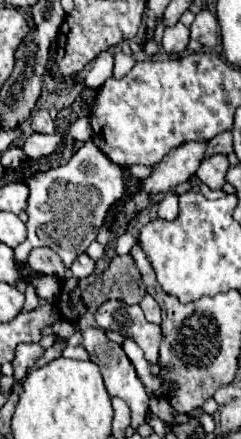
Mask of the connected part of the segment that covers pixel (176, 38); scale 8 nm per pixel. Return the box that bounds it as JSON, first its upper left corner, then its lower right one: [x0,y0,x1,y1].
[162,22,190,54]

